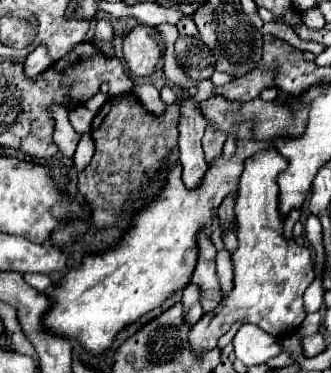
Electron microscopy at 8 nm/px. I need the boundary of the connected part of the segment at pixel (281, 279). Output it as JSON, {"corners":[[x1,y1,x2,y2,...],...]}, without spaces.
{"corners":[[261,151,245,161,239,179,239,193,235,201,239,247,233,253,235,287,221,299,215,313,203,315,189,331,191,349,197,355,215,349,221,335,225,335,235,321,259,325,273,337,287,337,299,329,307,317,303,307,303,293,313,283,315,273,309,249,283,239,283,219,277,211,277,173,287,167,287,159,277,151]]}

